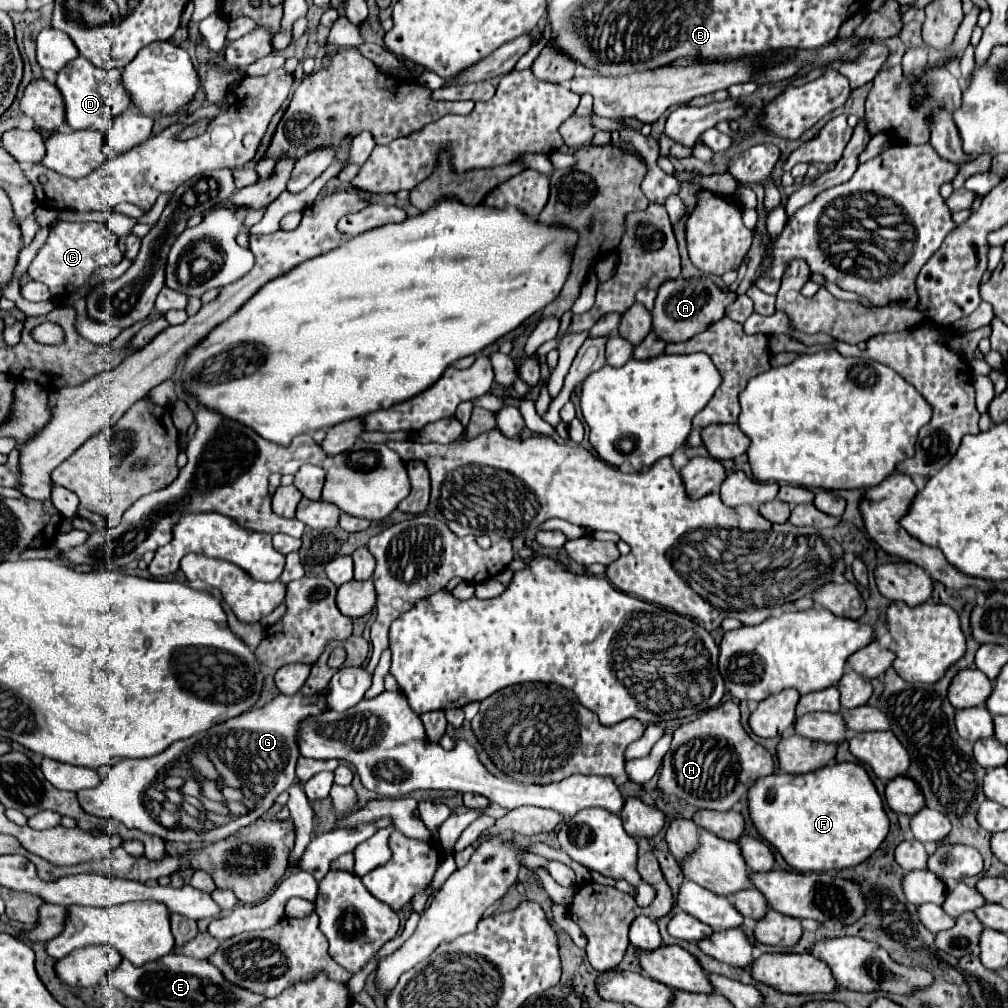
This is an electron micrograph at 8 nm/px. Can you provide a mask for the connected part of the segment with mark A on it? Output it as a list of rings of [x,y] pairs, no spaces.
[[[709,275],[683,279],[677,277],[673,281],[665,281],[657,289],[655,297],[655,309],[653,309],[653,331],[665,341],[665,343],[679,343],[687,341],[693,335],[705,331],[711,323],[719,321],[725,315],[725,307],[735,301],[735,293],[729,289],[719,289]]]

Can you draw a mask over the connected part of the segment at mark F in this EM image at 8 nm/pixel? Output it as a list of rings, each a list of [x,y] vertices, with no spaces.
[[[861,763],[825,765],[805,775],[773,773],[761,777],[749,787],[747,805],[749,817],[757,827],[759,835],[769,841],[781,853],[787,865],[799,873],[845,869],[863,863],[881,845],[889,831],[889,819],[883,811],[883,801]]]

